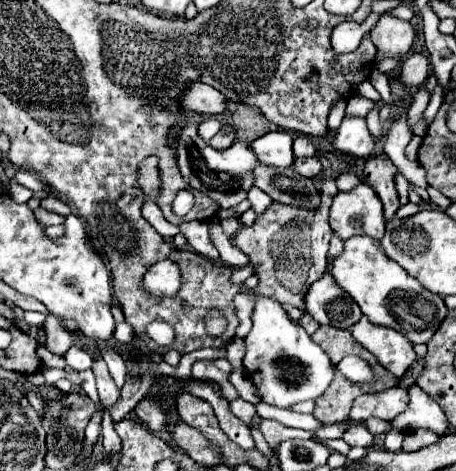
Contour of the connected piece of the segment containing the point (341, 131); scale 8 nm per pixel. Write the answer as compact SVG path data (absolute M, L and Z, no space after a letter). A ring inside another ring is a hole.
M344 116L332 144L340 152L352 154L356 158L368 158L372 154L372 136L366 128L364 118L360 116Z

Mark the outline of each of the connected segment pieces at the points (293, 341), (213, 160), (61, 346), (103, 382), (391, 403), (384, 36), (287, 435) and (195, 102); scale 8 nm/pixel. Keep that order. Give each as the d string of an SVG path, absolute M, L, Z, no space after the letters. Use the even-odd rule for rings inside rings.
M266 296L256 298L252 330L246 336L244 368L250 374L258 396L278 408L288 408L296 402L318 398L330 386L330 380L334 376L334 368L326 352L322 352L322 348L310 340L298 322L292 322L288 318L276 300L270 300Z
M188 120L178 140L178 164L182 178L188 182L188 186L208 194L214 202L220 204L220 208L232 208L246 200L248 190L254 186L252 170L256 168L258 158L252 152L250 144L244 140L236 140L226 150L214 150L198 136L198 124Z
M46 316L46 322L44 322L44 330L46 330L46 348L52 352L52 354L58 354L58 356L64 356L66 350L72 346L72 334L66 332L66 328L62 328L62 322L58 316Z
M96 358L92 364L92 372L96 376L96 388L98 388L98 396L100 402L106 406L112 406L118 402L120 398L120 390L116 388L114 380L110 380L110 372L106 368L106 362L102 358Z
M394 386L384 392L376 392L376 394L362 394L354 400L350 420L364 422L376 416L386 422L392 422L400 412L406 410L408 402L410 402L408 390L402 386Z
M382 14L380 22L376 24L370 36L376 46L376 64L378 64L384 58L402 60L412 48L416 30L410 22L404 22L390 14Z
M262 419L258 429L263 433L264 438L272 449L275 449L282 441L295 438L310 439L313 438L311 432L286 427L276 420Z
M202 82L188 84L180 104L186 112L196 112L206 116L218 116L226 110L226 98L216 88L206 86Z

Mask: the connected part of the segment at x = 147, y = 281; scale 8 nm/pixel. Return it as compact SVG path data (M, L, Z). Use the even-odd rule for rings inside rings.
M162 260L162 262L154 264L148 270L148 274L144 276L144 288L146 288L146 292L150 292L156 298L174 296L174 292L178 292L178 288L180 288L178 264L170 262L170 260Z

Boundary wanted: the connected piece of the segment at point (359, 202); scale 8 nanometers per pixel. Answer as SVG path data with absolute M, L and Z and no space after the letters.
M360 182L350 192L338 192L330 208L330 226L340 240L358 234L380 240L386 226L380 198L366 182Z

